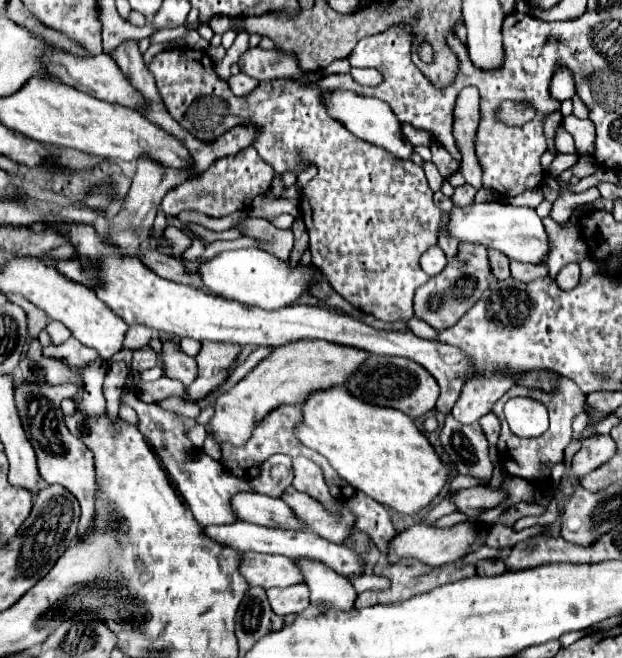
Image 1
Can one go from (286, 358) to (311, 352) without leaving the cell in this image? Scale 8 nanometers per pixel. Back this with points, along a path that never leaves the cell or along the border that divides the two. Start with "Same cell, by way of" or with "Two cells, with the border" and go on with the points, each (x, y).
Same cell, by way of (298, 354)

